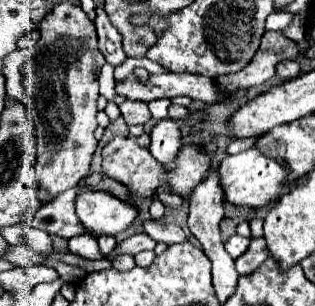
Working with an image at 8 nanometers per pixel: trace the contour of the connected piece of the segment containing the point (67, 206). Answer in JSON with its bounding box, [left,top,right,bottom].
[22,186,86,238]

